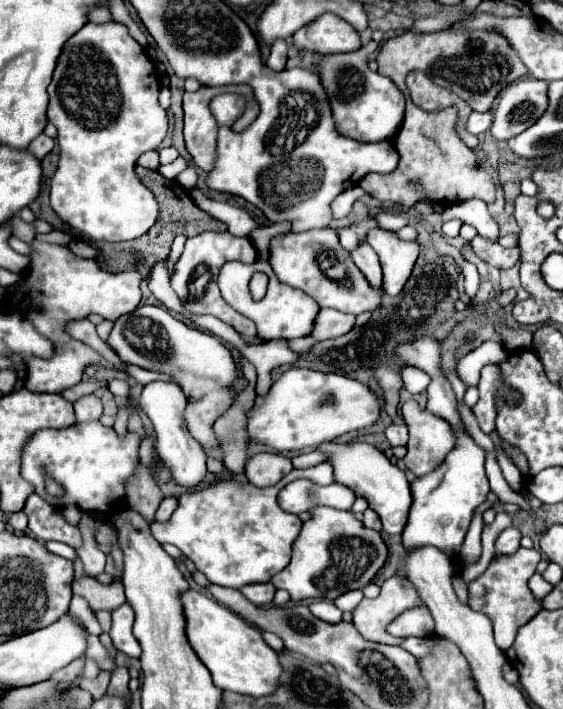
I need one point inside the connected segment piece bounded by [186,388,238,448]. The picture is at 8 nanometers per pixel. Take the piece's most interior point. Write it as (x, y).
(198, 415)

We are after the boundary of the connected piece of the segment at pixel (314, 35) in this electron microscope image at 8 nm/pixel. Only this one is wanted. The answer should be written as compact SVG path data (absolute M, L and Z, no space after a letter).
M326 12L294 32L292 44L300 52L314 52L320 56L356 52L362 46L358 32L334 12Z

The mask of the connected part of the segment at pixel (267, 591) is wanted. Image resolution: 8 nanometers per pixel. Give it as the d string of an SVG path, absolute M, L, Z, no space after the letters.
M266 582L266 584L248 584L244 588L240 588L240 592L256 606L264 606L264 604L270 604L274 600L274 594L276 594L276 588L272 582Z

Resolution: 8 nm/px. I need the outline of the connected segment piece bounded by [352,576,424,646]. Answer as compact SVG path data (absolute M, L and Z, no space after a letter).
M393 576L382 584L378 598L374 600L364 598L356 606L356 610L352 612L354 614L352 624L362 634L364 640L400 646L402 638L392 638L386 632L388 624L400 612L423 605L416 589L406 577Z

